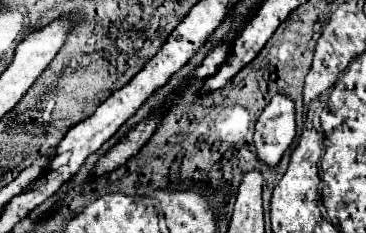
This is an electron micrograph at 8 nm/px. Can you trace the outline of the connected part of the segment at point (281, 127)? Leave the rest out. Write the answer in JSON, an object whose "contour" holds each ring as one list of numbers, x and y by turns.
{"contour":[[277,92,261,112,255,126,255,146,269,166,279,164,283,152,295,138,295,102]]}

